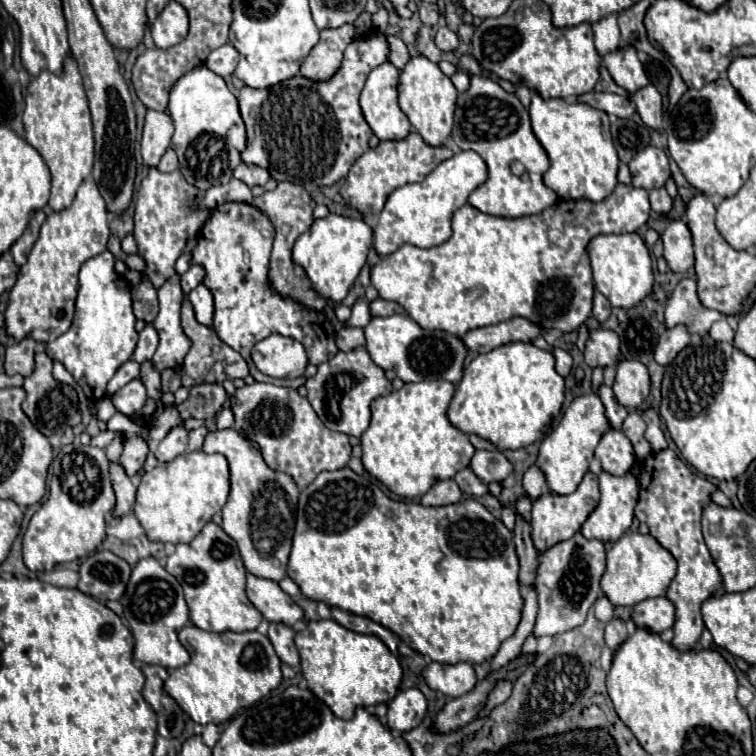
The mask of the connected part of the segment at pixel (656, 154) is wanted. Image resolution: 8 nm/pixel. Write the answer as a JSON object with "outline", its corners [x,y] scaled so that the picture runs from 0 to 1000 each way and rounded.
{"outline":[[[857,192],[852,200],[847,200],[833,213],[833,229],[836,229],[836,245],[849,250],[868,250],[878,247],[886,237],[886,221],[884,208],[876,197]]]}

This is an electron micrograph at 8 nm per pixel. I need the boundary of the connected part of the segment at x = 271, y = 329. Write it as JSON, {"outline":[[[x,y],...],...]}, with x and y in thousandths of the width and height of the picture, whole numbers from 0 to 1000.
{"outline":[[[296,269],[278,279],[278,287],[270,295],[262,311],[262,321],[254,332],[254,348],[270,353],[272,358],[270,377],[283,390],[286,443],[323,472],[323,478],[331,485],[331,496],[339,504],[365,507],[376,512],[397,512],[405,507],[402,496],[392,501],[360,501],[344,493],[331,472],[333,459],[349,446],[370,440],[402,456],[410,483],[423,483],[439,475],[439,470],[447,467],[447,459],[442,456],[442,433],[437,425],[431,438],[429,414],[415,409],[410,411],[384,396],[373,396],[370,390],[354,382],[354,343],[360,332],[360,319],[362,319],[362,300],[360,295],[354,295],[354,287],[347,279],[341,279],[328,269]]]}

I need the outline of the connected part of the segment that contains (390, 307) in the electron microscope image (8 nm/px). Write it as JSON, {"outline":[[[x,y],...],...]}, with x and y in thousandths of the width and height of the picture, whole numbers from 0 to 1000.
{"outline":[[[497,396],[489,401],[489,414],[492,417],[511,417],[511,411],[524,411],[524,414],[537,414],[526,401],[521,398],[508,398],[508,396]]]}

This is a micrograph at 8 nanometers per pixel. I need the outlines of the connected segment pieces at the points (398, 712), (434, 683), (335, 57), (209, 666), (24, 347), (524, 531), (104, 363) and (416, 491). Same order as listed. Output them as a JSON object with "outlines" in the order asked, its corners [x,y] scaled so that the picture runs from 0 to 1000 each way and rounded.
{"outlines":[[[[553,911],[529,914],[524,925],[513,930],[513,946],[511,946],[513,964],[529,967],[529,970],[550,964],[561,951],[563,935],[566,935],[566,927]]],[[[569,877],[561,885],[563,903],[574,911],[587,917],[590,922],[611,922],[622,917],[632,898],[627,890],[627,882],[622,877],[603,877],[603,880],[587,880],[587,877]]],[[[468,33],[429,38],[421,60],[410,67],[397,89],[397,99],[410,107],[434,107],[452,86],[455,65],[468,54]]],[[[251,827],[238,835],[238,851],[249,853],[254,872],[249,880],[225,890],[217,914],[254,948],[257,956],[291,959],[315,938],[354,919],[373,901],[370,872],[365,869],[357,845],[341,835],[275,837]]],[[[34,446],[34,448],[13,456],[8,462],[8,478],[5,478],[8,493],[11,496],[26,493],[32,499],[40,496],[42,485],[45,485],[45,464],[48,464],[48,451],[42,446]]],[[[683,684],[680,718],[683,718],[685,739],[688,739],[688,763],[685,763],[688,774],[690,776],[706,776],[709,753],[712,753],[712,729],[704,721],[701,694],[690,684]]],[[[138,332],[116,343],[106,356],[106,382],[101,396],[101,417],[95,433],[77,448],[61,454],[58,464],[66,475],[79,478],[101,501],[111,522],[122,530],[140,525],[140,509],[161,480],[175,472],[183,440],[177,435],[180,419],[175,414],[172,377],[151,358],[151,340]]],[[[553,504],[492,530],[492,557],[476,578],[479,612],[519,652],[540,660],[558,657],[577,636],[598,634],[622,615],[630,594],[590,549],[598,522],[601,507],[595,504]]]]}

